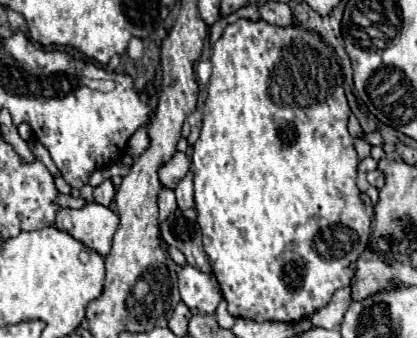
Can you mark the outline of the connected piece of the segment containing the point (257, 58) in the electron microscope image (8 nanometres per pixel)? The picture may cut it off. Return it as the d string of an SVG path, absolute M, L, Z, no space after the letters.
M240 18L234 24L228 24L220 36L220 40L212 46L212 78L208 86L208 98L204 106L202 130L200 138L194 144L194 202L198 212L198 224L204 234L204 252L210 258L212 272L220 284L224 298L228 300L228 312L236 318L266 322L298 322L310 316L312 312L324 308L332 294L340 288L346 288L352 270L350 264L362 254L370 234L370 216L366 212L364 202L360 200L360 190L356 186L356 168L358 156L354 150L354 138L346 130L346 122L350 116L350 106L344 94L344 78L342 66L332 56L332 46L322 40L316 30L306 30L302 24L292 26L274 26L264 20L246 20Z

